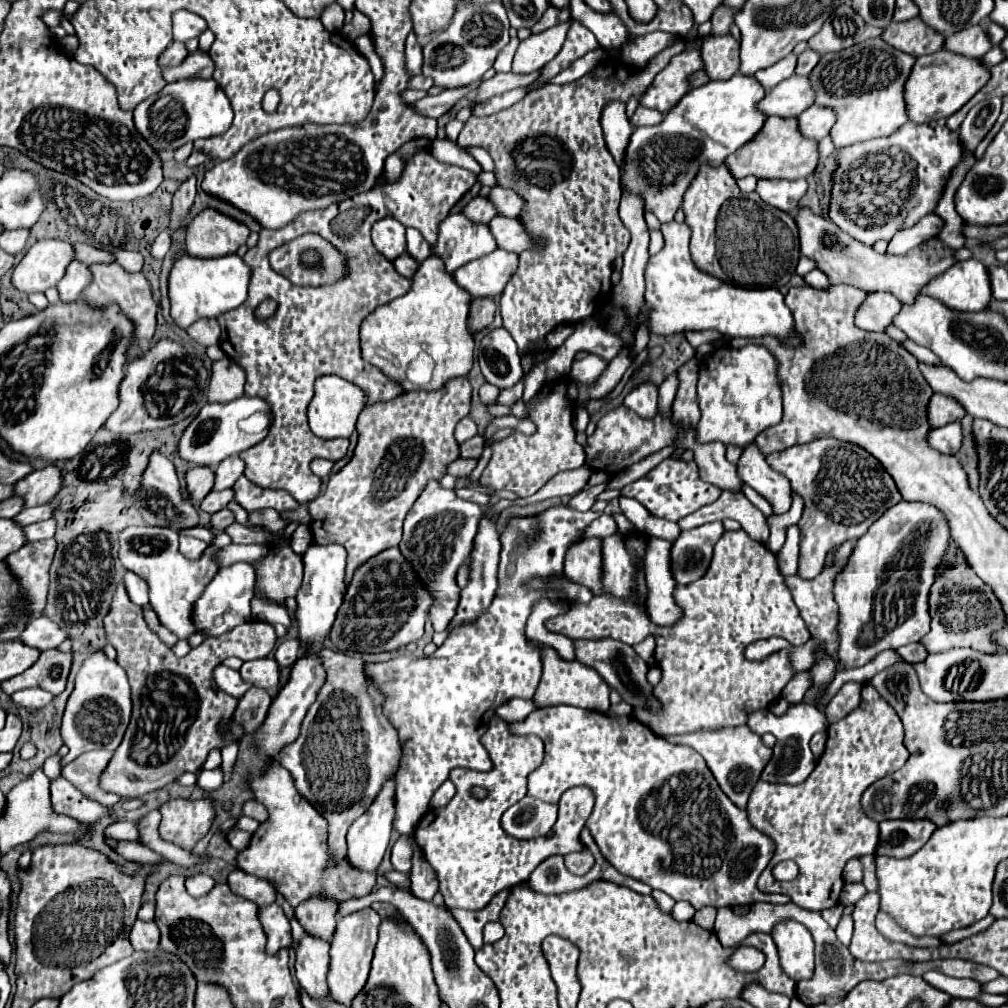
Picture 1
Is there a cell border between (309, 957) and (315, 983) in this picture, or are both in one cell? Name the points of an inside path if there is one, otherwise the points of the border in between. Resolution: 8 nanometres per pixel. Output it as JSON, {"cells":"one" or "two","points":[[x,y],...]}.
{"cells":"one","points":[[309,971]]}

